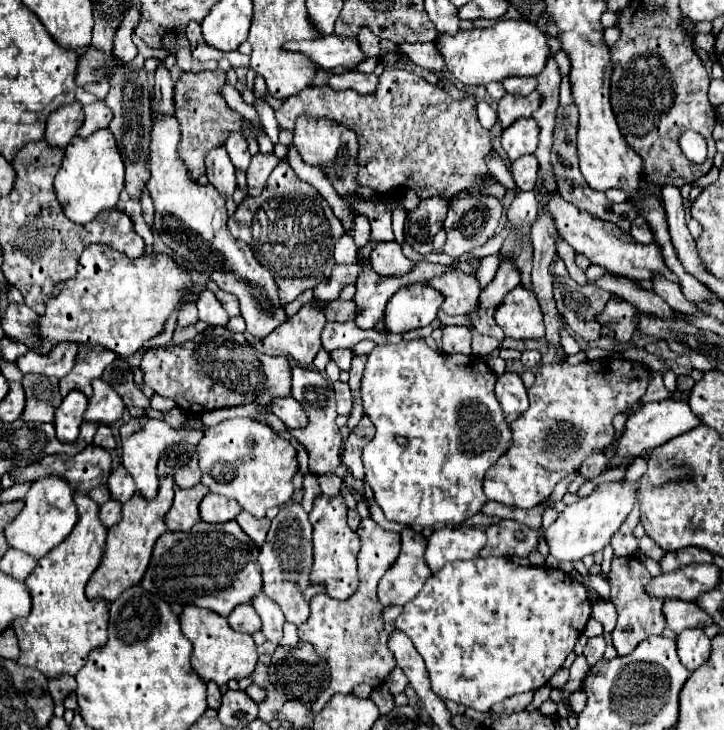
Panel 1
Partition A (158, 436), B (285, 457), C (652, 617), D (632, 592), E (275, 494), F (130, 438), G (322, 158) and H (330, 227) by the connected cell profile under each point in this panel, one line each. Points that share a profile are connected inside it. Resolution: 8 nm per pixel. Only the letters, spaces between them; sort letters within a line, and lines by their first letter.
A F
B E
C D
G
H

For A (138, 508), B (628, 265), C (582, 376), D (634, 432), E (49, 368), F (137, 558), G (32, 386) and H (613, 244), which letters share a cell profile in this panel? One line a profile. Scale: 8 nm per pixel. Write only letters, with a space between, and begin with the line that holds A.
A F
B H
C
D
E
G

